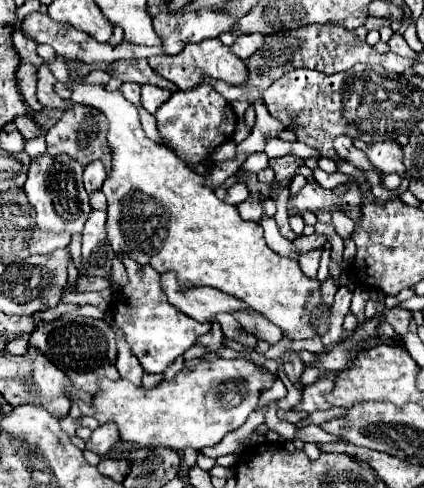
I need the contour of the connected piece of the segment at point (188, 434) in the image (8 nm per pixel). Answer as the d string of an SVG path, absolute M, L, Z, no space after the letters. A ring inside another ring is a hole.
M216 359L216 361L198 361L194 367L182 369L176 377L172 379L162 379L158 385L152 389L144 389L144 385L132 385L130 381L118 379L100 379L98 391L92 395L92 403L82 403L78 397L72 397L74 403L78 403L80 411L84 415L94 417L100 425L114 421L120 431L120 441L132 443L136 447L168 447L174 451L184 451L184 449L204 449L212 447L222 441L222 437L234 429L238 429L246 417L256 409L256 401L262 393L262 389L272 387L276 381L276 375L272 373L260 373L258 365L236 359L236 361L226 361L226 359Z

